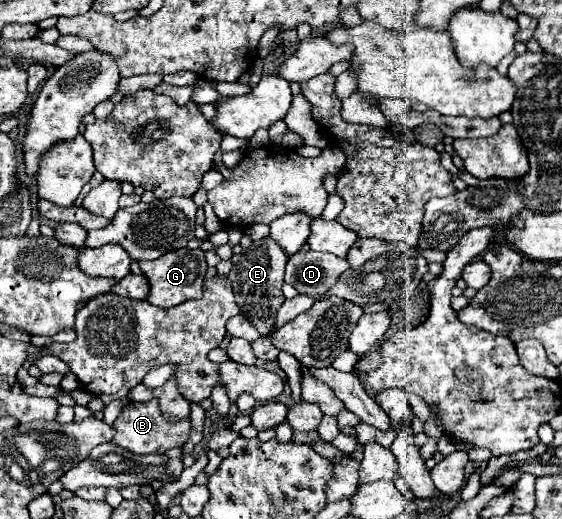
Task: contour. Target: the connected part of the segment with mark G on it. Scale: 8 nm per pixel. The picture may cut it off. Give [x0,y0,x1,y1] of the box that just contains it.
[140,249,206,309]

